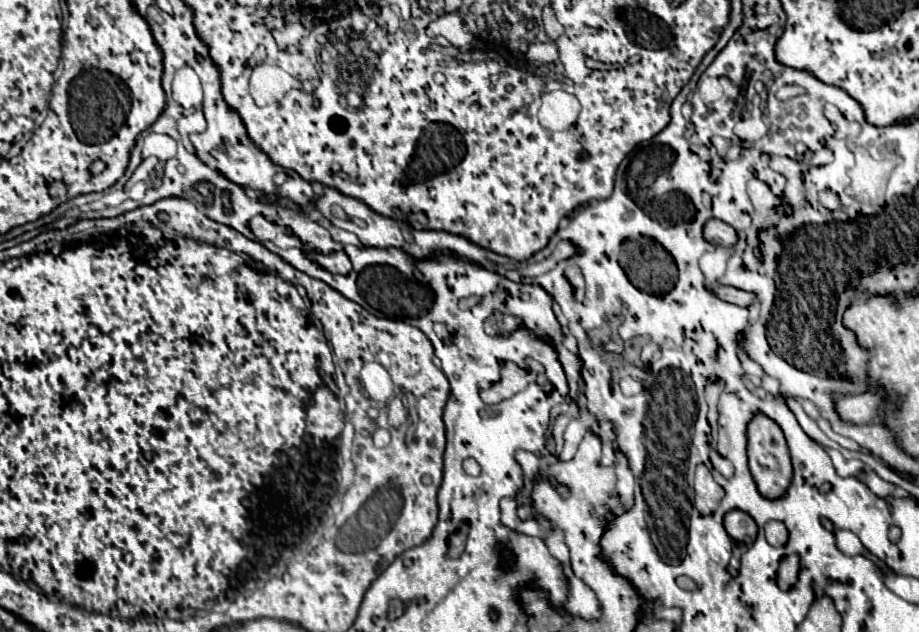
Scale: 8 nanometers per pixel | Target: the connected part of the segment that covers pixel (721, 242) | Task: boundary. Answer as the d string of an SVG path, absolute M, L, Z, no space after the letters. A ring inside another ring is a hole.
M711 218L705 224L705 238L715 246L725 246L725 248L733 248L739 240L735 228L723 220L717 220L717 218Z

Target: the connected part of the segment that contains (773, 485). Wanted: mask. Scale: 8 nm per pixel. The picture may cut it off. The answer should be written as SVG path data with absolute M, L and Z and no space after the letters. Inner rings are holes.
M757 412L753 414L749 426L747 426L747 456L749 456L749 470L753 474L753 480L759 488L759 492L765 498L779 498L791 484L793 468L791 468L791 456L789 448L783 436L783 430L765 414Z

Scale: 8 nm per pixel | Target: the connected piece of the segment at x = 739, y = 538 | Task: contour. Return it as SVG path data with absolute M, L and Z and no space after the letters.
M731 510L725 514L723 526L727 530L727 534L737 542L737 544L745 544L751 546L757 538L757 522L745 514L743 510Z

